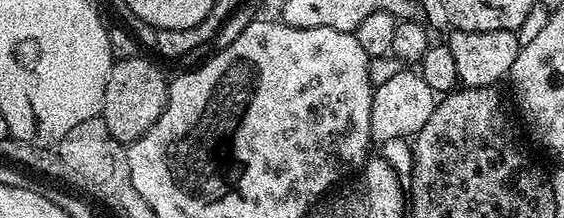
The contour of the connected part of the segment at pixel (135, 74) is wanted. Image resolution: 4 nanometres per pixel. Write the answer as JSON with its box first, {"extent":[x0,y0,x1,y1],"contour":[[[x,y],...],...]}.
{"extent":[101,56,169,147],"contour":[[[146,56],[116,60],[111,66],[109,75],[105,79],[105,99],[101,114],[105,127],[109,127],[109,135],[120,146],[126,147],[137,140],[165,111],[167,102],[167,86],[169,77],[166,77],[151,61],[146,61]]]}

